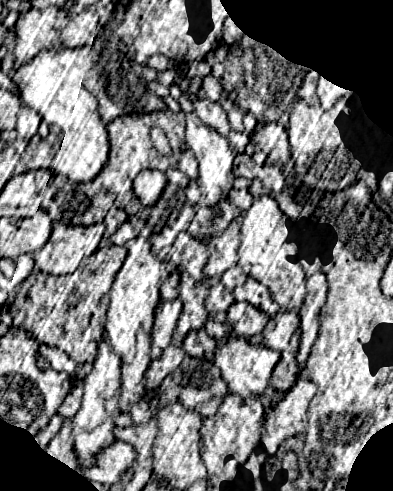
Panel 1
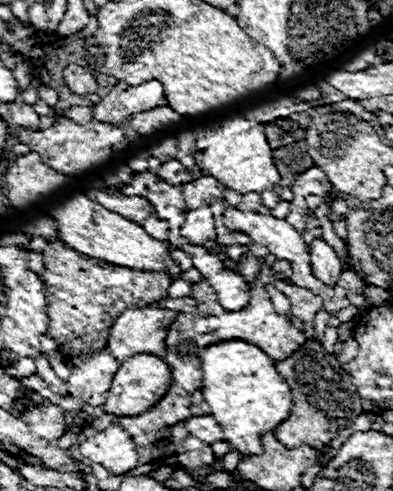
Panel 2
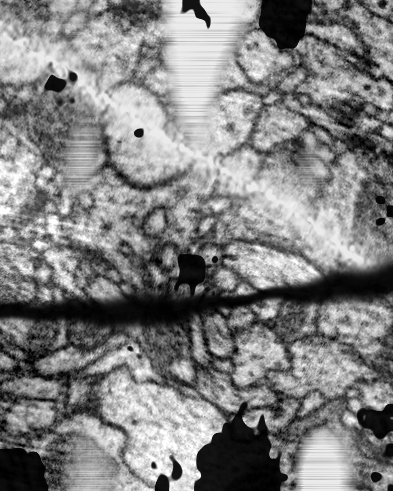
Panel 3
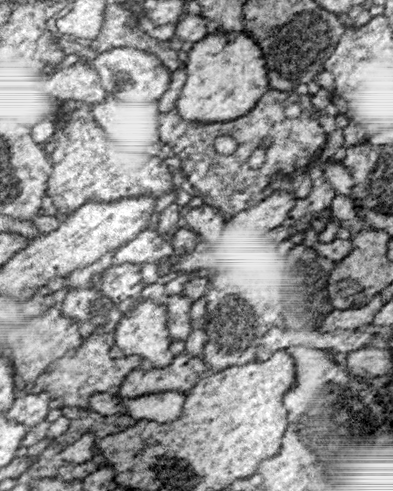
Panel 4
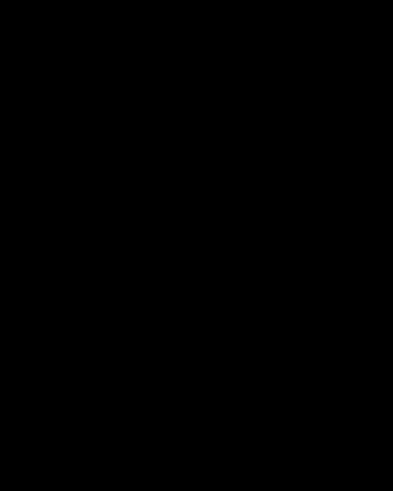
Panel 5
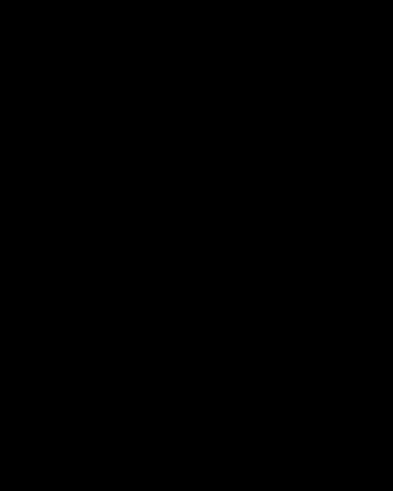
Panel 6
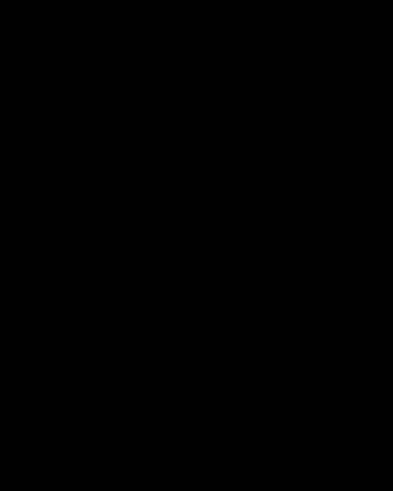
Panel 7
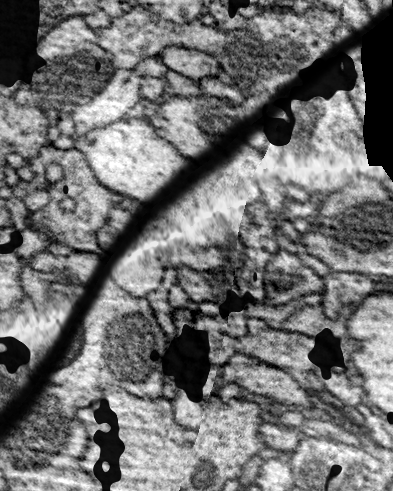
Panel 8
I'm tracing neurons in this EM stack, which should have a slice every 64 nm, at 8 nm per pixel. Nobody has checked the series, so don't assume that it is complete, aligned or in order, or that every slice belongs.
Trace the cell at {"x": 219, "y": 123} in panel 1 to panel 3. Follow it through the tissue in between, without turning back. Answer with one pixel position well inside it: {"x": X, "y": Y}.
{"x": 64, "y": 262}

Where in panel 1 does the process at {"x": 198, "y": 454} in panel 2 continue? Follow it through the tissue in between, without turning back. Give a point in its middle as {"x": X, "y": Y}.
{"x": 3, "y": 114}

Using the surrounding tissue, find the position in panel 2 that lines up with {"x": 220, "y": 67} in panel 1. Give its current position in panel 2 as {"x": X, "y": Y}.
{"x": 375, "y": 287}

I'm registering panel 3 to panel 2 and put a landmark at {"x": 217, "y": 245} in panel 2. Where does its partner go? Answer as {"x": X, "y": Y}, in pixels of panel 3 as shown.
{"x": 169, "y": 289}

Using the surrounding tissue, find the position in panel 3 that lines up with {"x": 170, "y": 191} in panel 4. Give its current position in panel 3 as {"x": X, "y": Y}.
{"x": 214, "y": 250}

